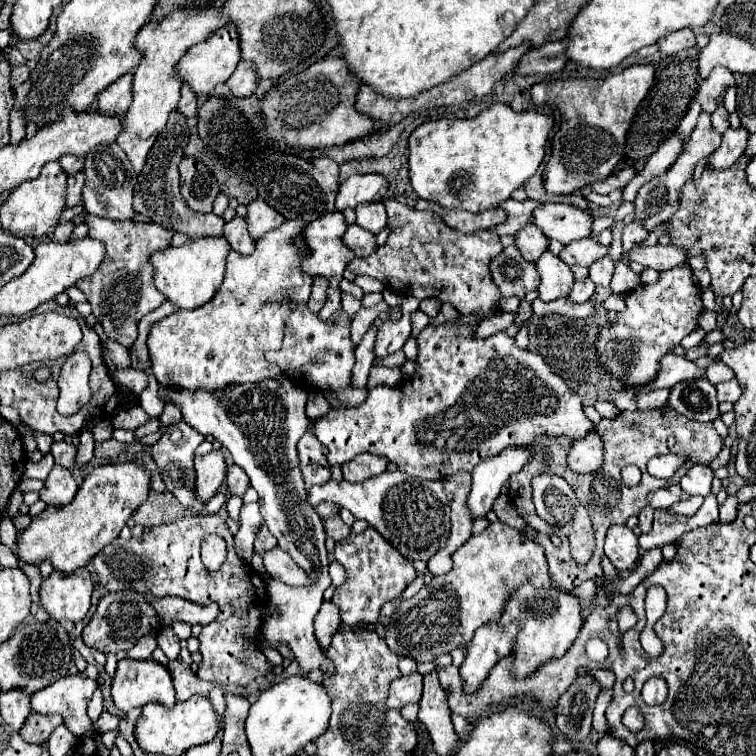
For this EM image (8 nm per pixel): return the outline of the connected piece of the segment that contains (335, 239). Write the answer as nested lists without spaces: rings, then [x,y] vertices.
[[[335,209],[331,215],[323,215],[323,217],[319,217],[317,221],[309,223],[309,227],[301,233],[301,237],[295,239],[297,245],[305,245],[305,247],[309,249],[309,253],[307,253],[307,257],[305,257],[305,261],[303,261],[303,271],[305,271],[307,275],[311,275],[311,277],[323,277],[323,279],[327,279],[327,283],[329,283],[329,287],[331,287],[331,291],[327,291],[327,293],[329,293],[329,295],[327,295],[327,303],[325,303],[323,309],[319,311],[319,317],[321,317],[323,321],[327,321],[327,323],[331,321],[331,315],[341,307],[339,283],[341,283],[341,279],[343,279],[343,271],[345,271],[347,263],[355,257],[355,253],[343,243],[343,233],[345,233],[345,229],[347,229],[345,217],[343,217],[341,211]]]

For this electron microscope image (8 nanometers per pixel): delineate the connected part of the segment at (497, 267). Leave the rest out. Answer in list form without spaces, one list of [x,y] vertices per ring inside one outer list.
[[[515,245],[503,249],[501,255],[497,255],[491,263],[491,275],[495,285],[501,289],[503,297],[517,295],[525,297],[529,291],[535,291],[539,287],[539,273],[535,271],[535,263],[531,263],[531,285],[529,285],[529,263],[519,255],[519,249]]]

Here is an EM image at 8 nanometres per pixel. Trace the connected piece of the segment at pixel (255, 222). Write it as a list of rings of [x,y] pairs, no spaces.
[[[257,199],[253,203],[247,205],[247,223],[249,223],[249,233],[253,239],[263,237],[265,233],[277,229],[285,219],[283,215],[279,215],[273,207],[269,207],[263,199]]]

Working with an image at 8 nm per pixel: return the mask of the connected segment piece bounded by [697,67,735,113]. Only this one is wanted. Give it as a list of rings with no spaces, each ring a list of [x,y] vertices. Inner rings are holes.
[[[715,67],[711,71],[711,75],[701,83],[699,93],[697,93],[697,99],[703,107],[703,111],[713,113],[729,87],[735,87],[735,75],[731,71],[727,71],[725,67]]]

